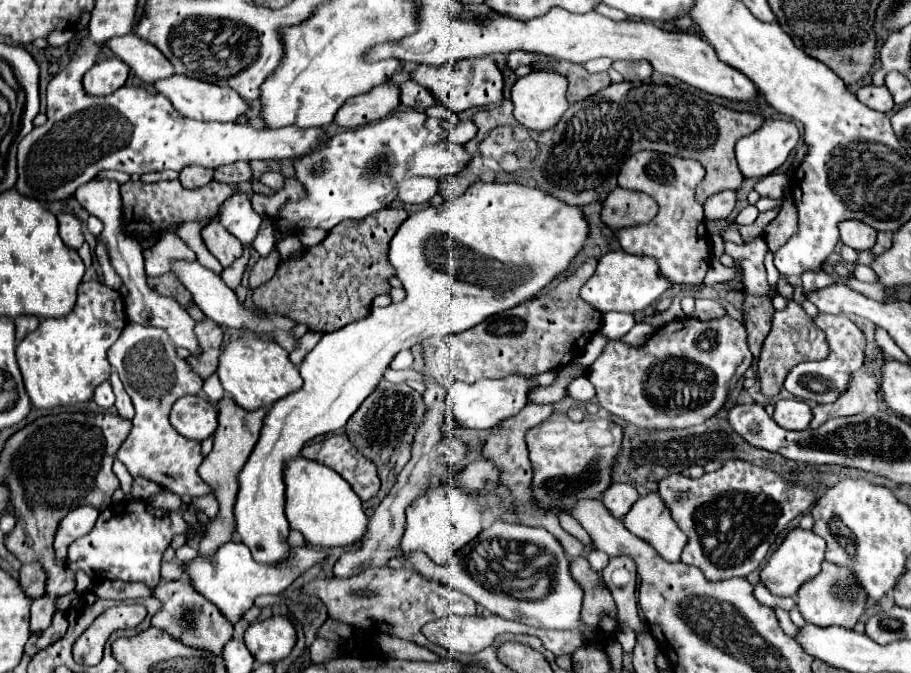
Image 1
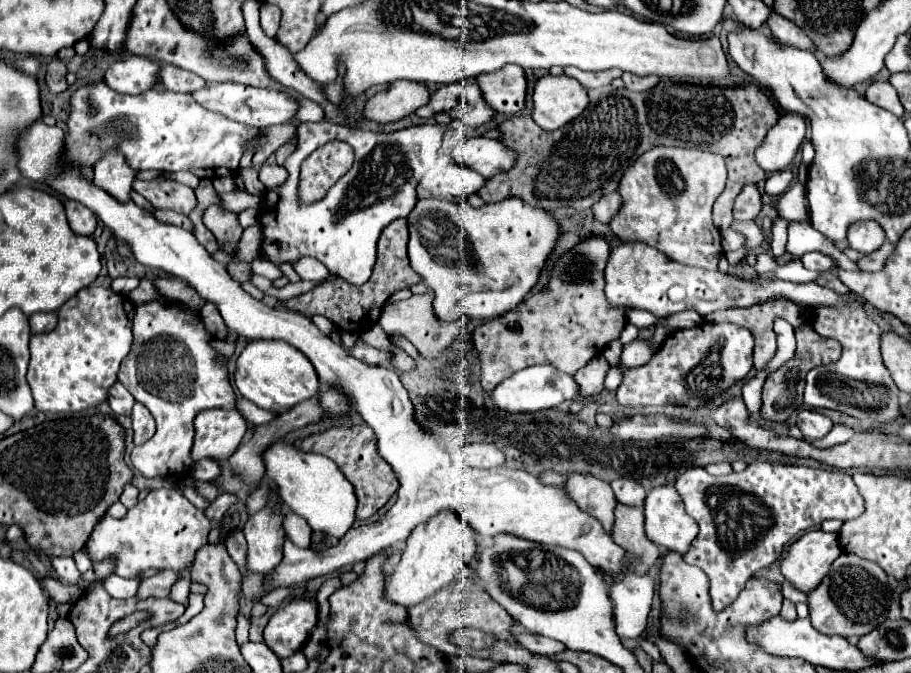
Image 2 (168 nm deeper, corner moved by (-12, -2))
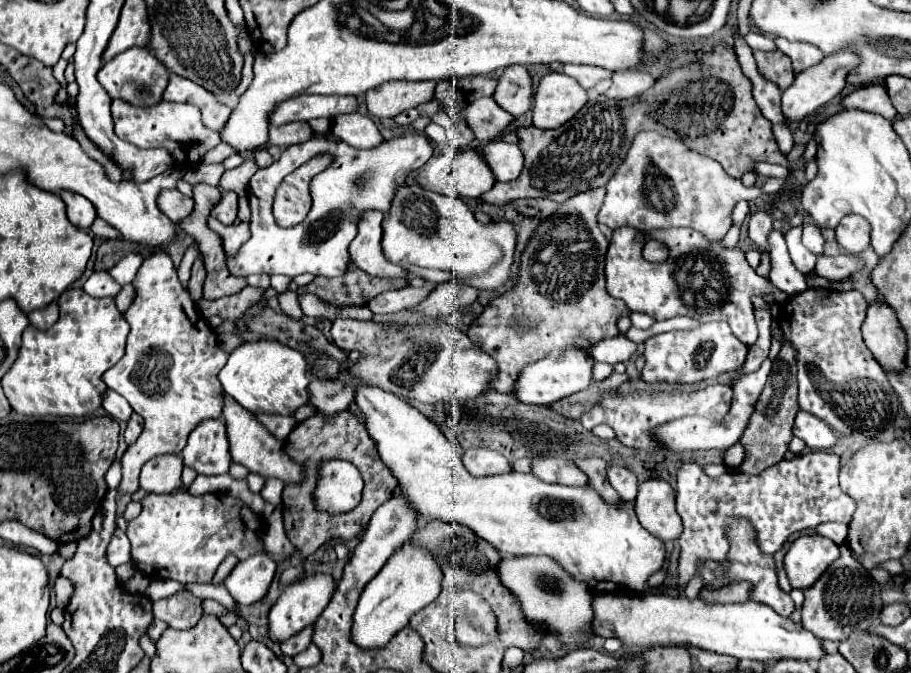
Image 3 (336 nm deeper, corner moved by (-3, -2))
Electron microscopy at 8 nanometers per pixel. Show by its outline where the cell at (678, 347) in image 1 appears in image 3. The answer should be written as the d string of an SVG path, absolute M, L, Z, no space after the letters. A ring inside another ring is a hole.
M726 322L702 324L696 330L676 330L656 334L646 340L646 366L642 370L642 380L646 384L654 382L694 384L700 380L710 380L724 372L736 372L744 364L746 352L748 346L744 346L732 334Z

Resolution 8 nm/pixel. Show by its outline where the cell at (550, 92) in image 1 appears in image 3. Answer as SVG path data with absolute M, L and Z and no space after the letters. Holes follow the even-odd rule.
M550 72L542 76L534 96L534 124L538 128L556 128L568 122L580 106L588 102L586 90L562 72Z

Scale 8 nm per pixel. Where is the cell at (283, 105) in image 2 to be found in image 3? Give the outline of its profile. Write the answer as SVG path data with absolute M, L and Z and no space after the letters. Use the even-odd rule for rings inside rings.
M296 96L276 104L268 120L272 126L282 126L296 120L332 118L348 112L356 112L354 96Z

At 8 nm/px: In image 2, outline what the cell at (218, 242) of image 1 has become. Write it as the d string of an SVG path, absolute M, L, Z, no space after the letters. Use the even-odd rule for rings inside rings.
M215 204L205 210L203 224L215 234L221 250L225 250L225 252L231 252L243 234L243 228L237 220L237 214L227 212Z

